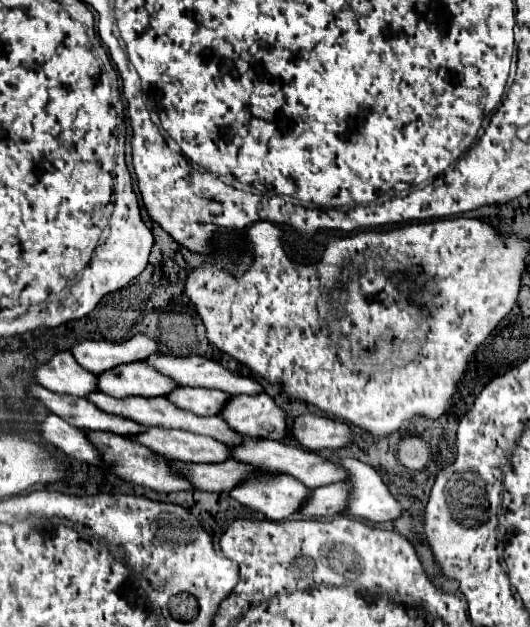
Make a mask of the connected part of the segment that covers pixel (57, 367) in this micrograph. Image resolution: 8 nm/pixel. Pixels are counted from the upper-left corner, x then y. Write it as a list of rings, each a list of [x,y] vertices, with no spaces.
[[[56,352],[46,364],[34,366],[32,378],[58,394],[86,396],[96,390],[96,376],[78,366],[70,352]]]

